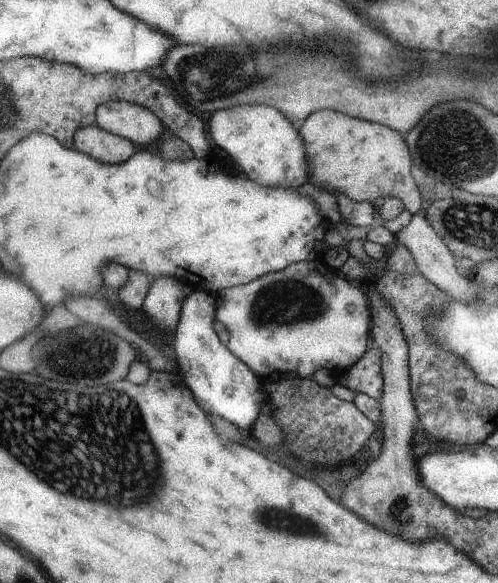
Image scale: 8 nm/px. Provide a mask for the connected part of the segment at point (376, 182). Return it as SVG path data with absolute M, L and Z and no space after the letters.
M320 109L300 123L300 140L305 144L307 182L322 182L325 190L337 190L352 202L375 204L391 196L398 198L411 215L420 210L420 192L408 176L412 162L407 142L395 129L332 109Z

